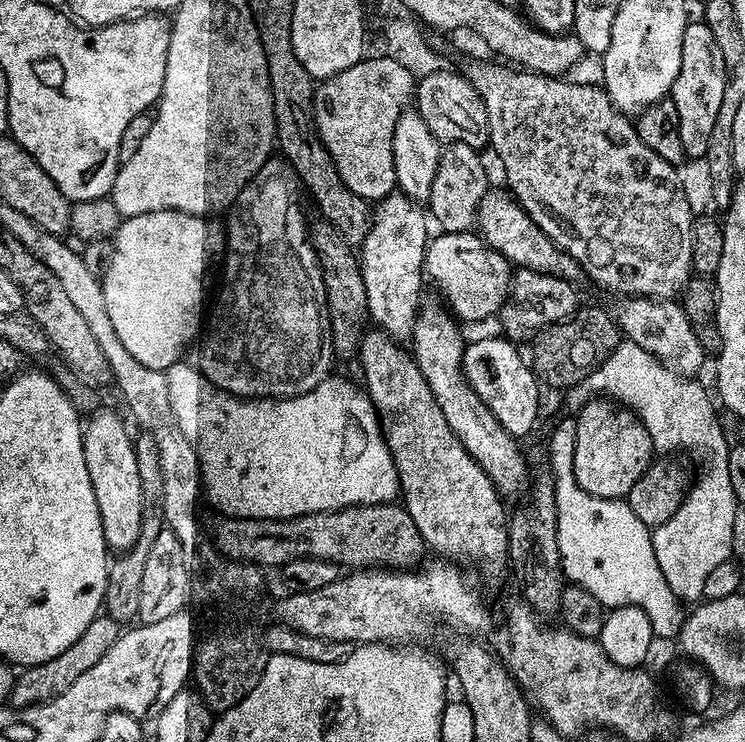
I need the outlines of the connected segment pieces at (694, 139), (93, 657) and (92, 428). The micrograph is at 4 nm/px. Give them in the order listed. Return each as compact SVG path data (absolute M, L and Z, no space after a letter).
M689 22L682 34L682 60L678 66L678 78L670 98L678 108L678 134L682 134L682 150L685 157L703 158L710 142L710 130L718 122L718 110L722 110L724 97L724 63L722 50L714 42L714 34L702 22Z
M106 614L96 616L94 622L90 622L90 626L86 626L82 638L78 638L78 642L74 642L74 646L62 650L62 654L58 654L58 658L50 658L50 662L27 665L21 671L24 673L13 682L12 693L9 694L7 703L12 708L25 708L41 704L50 698L58 698L58 694L62 694L62 690L66 690L80 675L86 674L86 670L90 670L90 666L95 666L101 660L102 654L106 654L106 650L110 650L110 646L114 646L121 631L122 625L114 618L110 618Z
M108 408L98 409L89 420L87 417L82 431L82 450L90 474L90 486L94 486L98 514L102 518L104 541L113 553L129 552L136 545L146 511L133 437L128 437L128 428L120 421L119 414Z

